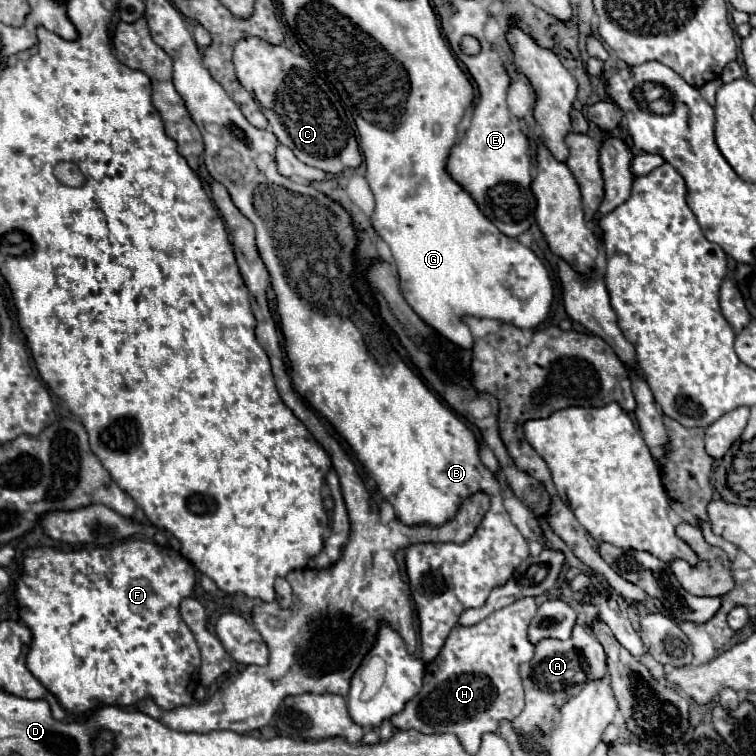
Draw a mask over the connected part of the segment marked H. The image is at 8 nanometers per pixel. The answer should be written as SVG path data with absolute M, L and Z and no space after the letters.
M521 598L511 606L495 610L475 626L455 626L445 640L443 650L425 668L421 692L407 702L407 706L391 716L397 730L419 730L423 734L455 734L467 754L479 752L479 742L487 732L499 732L501 720L513 720L523 710L523 680L519 678L519 666L533 658L535 646L527 640L527 626L533 620L537 604L533 598Z

